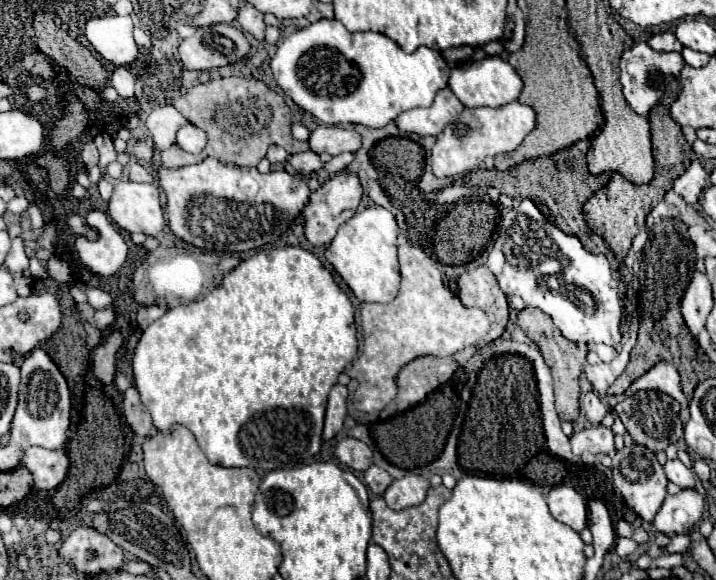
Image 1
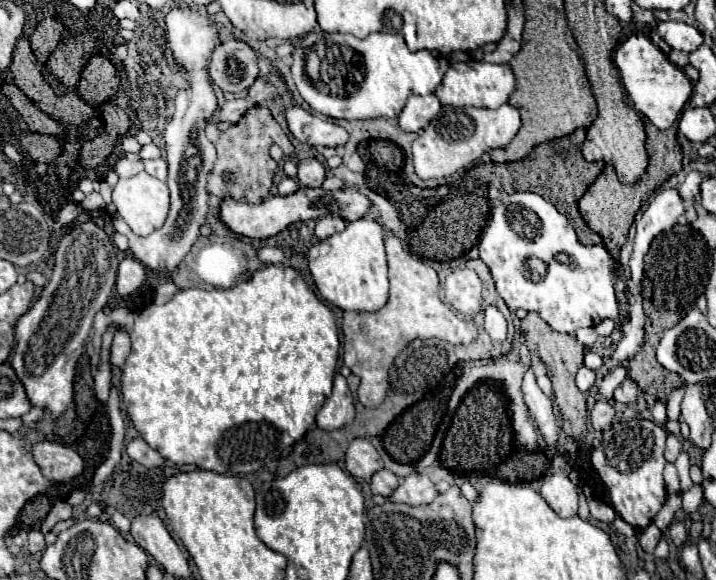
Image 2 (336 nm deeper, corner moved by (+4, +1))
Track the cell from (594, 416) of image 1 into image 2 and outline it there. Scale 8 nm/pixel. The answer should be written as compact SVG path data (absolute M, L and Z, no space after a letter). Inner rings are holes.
M580 367L578 375L576 375L576 385L578 385L578 389L580 389L582 393L588 393L588 391L594 387L594 383L596 383L596 373L594 373L592 369L588 369L588 367Z

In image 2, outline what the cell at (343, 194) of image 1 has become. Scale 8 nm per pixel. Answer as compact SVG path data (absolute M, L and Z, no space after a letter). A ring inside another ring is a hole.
M322 217L322 219L318 219L314 233L318 239L328 239L334 233L344 231L344 227L346 227L346 221L340 217Z

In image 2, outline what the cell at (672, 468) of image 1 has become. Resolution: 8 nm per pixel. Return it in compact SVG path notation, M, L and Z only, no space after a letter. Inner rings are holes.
M668 435L668 439L666 439L666 451L664 451L666 461L674 463L674 461L676 461L676 457L678 457L678 453L680 453L680 449L682 449L680 439L678 439L676 435Z

